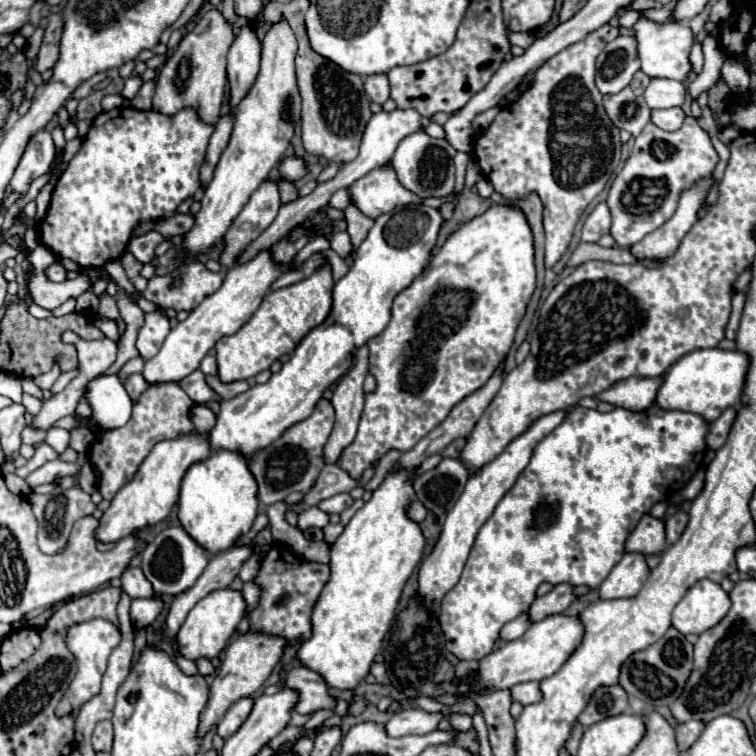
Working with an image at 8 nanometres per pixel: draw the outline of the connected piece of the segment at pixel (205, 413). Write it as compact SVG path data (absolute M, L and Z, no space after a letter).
M195 405L195 407L191 409L191 421L193 421L193 425L195 425L195 429L197 429L199 433L205 433L205 431L209 431L209 429L215 427L217 417L215 417L215 413L213 413L209 407L205 407L205 405Z

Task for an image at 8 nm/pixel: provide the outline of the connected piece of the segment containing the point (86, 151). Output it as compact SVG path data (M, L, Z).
M119 107L119 109L107 111L107 113L101 113L99 117L95 117L89 133L83 137L83 147L71 159L67 171L59 177L59 181L57 181L57 185L53 189L47 215L41 221L41 243L47 245L53 253L57 253L61 257L71 257L79 267L85 267L85 269L97 269L97 267L103 267L107 261L119 259L125 253L125 247L127 247L127 243L131 239L133 229L141 221L145 221L145 219L163 219L163 217L173 215L177 211L179 203L183 199L187 199L187 197L193 197L193 193L201 187L199 169L203 165L203 159L205 159L211 129L213 129L213 125L203 125L203 121L199 121L199 117L197 117L197 113L193 109L183 109L183 113L177 113L175 117L167 117L167 115L161 115L161 113L155 113L155 111L137 111L137 109L131 109L131 107Z

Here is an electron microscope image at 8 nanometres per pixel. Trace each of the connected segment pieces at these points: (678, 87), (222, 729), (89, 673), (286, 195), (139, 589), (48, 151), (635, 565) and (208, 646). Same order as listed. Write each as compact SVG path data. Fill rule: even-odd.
M651 79L643 97L651 109L669 109L683 105L685 85L675 79Z
M243 697L235 705L231 705L231 709L225 713L225 717L217 725L217 735L223 737L223 739L231 737L245 723L251 709L253 709L253 699L251 697Z
M89 619L89 621L81 621L81 623L71 625L67 629L67 633L65 633L65 643L67 643L67 649L75 657L77 675L71 681L69 689L63 693L61 701L57 703L57 709L55 709L57 717L65 717L65 715L77 711L83 703L87 703L91 697L95 697L99 693L99 689L101 689L101 677L103 677L105 667L107 667L107 659L109 659L111 651L121 643L121 631L111 621Z
M279 181L279 195L281 195L281 203L289 203L297 199L297 189L291 181Z
M139 567L125 569L123 577L123 591L127 591L133 599L135 597L153 597L153 585L147 581L143 571Z
M41 129L35 133L15 169L15 175L11 179L11 189L13 193L25 195L31 181L45 175L55 159L55 145L51 139L51 133Z
M625 553L623 559L611 569L607 579L599 585L601 599L635 597L649 577L649 567L643 553Z
M217 589L217 591L211 591L209 595L205 595L203 599L199 599L195 603L195 607L187 613L185 623L181 625L181 629L177 633L179 651L187 659L191 659L191 661L195 661L199 657L211 659L211 657L219 655L219 651L227 645L227 641L233 635L235 627L243 619L245 611L247 611L247 603L245 603L241 591L235 591L235 589Z

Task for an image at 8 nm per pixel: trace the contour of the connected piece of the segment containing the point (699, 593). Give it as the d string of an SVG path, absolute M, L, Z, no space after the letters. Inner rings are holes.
M711 579L691 585L673 611L673 627L681 633L697 633L715 627L729 611L731 599L723 587Z

